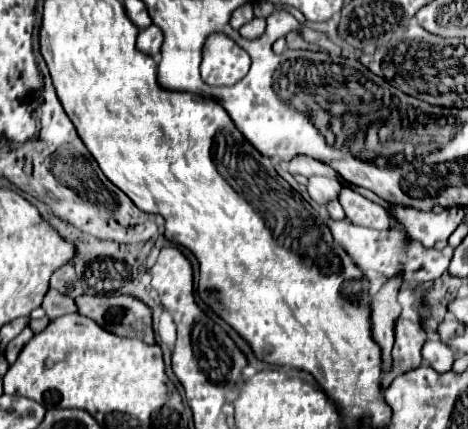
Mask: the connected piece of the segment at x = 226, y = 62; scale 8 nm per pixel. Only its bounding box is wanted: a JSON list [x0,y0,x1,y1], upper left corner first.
[201,33,251,85]

